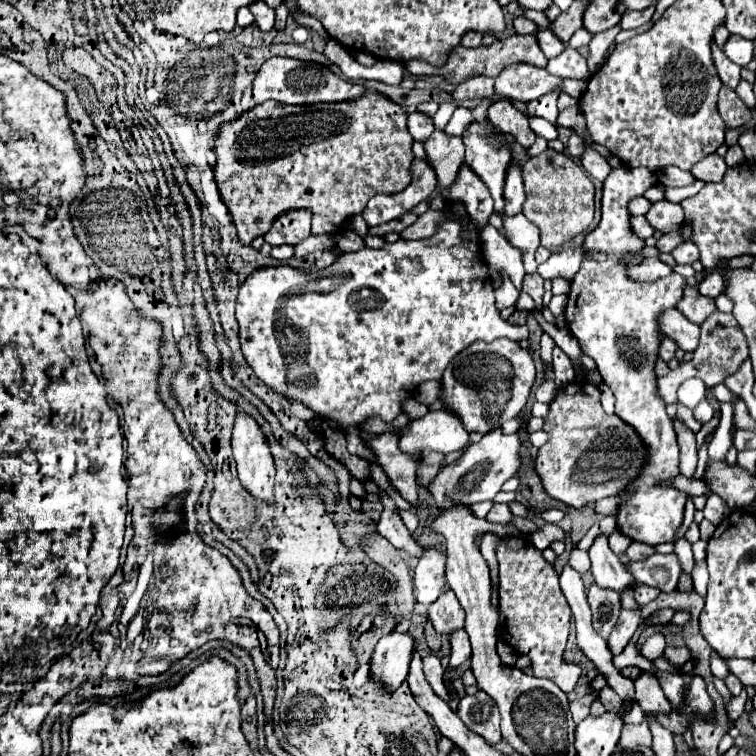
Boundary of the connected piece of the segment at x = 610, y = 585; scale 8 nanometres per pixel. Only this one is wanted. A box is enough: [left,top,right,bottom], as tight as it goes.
[588,535,636,595]

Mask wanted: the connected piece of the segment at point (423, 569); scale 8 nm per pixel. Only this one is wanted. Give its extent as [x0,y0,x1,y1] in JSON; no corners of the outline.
[414,549,446,605]

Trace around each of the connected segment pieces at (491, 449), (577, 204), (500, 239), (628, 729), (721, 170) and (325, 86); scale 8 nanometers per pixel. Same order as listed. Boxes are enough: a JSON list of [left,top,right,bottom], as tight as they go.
[[428,429,522,511],[522,149,594,247],[480,225,526,289],[622,723,652,747],[690,153,726,183],[252,57,366,105]]

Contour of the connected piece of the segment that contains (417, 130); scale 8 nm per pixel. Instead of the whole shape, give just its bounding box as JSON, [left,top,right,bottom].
[408,111,434,143]

